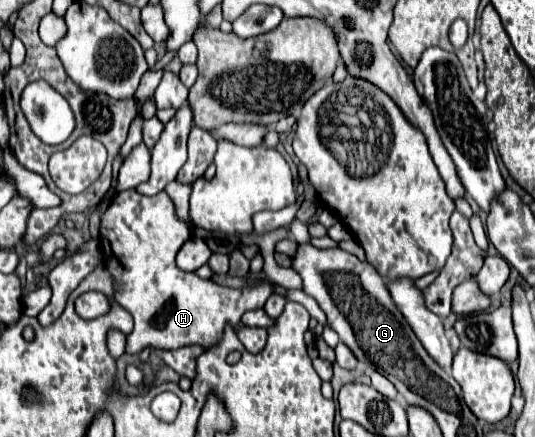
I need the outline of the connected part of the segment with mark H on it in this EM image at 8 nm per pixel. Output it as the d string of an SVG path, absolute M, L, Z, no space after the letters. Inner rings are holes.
M124 190L114 196L104 212L100 224L104 266L114 280L116 302L134 318L134 330L126 336L126 354L138 354L144 348L176 350L190 344L210 348L220 340L226 324L236 326L246 310L262 308L272 294L272 284L264 272L258 276L248 274L250 278L262 278L264 284L244 290L228 290L214 280L182 272L175 259L180 246L190 238L188 230L176 218L174 204L166 192L144 196L136 190ZM234 292L236 296L232 296Z

